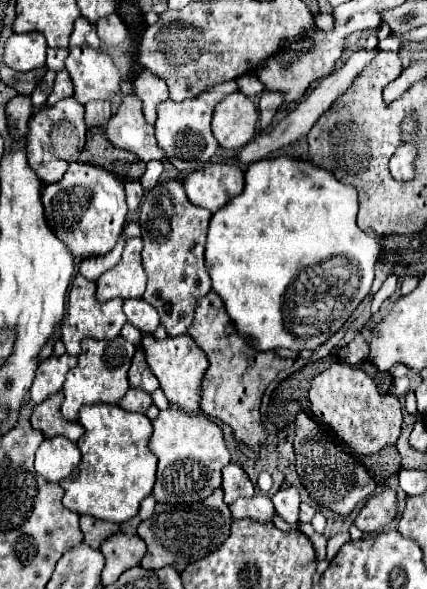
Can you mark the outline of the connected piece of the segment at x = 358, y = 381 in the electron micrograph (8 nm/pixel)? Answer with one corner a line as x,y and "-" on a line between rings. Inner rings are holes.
346,362
332,364
328,370
318,374
312,380
308,400
310,414
318,422
326,424
356,456
370,456
382,448
394,446
402,432
400,400
390,394
380,394
376,382
362,368
352,368

